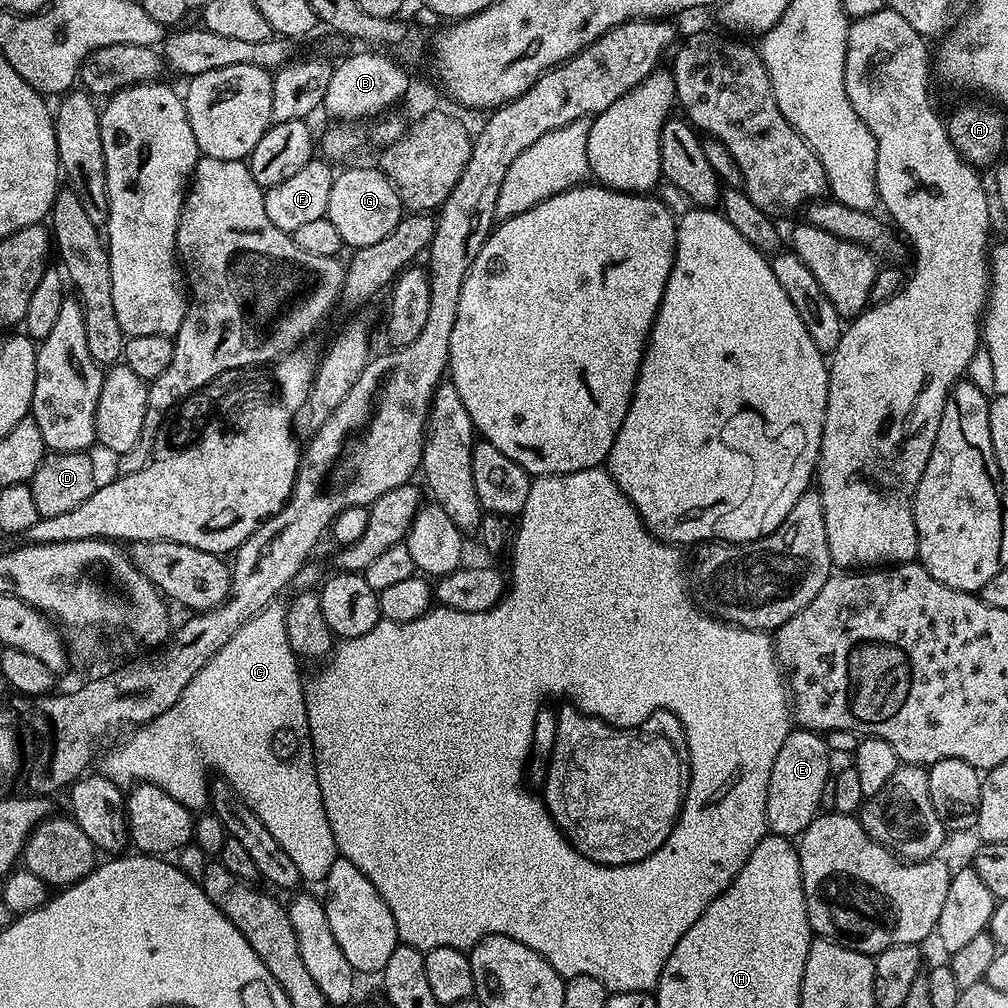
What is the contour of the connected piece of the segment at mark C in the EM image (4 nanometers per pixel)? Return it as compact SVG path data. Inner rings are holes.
M260 616L250 618L250 622L246 622L246 626L242 626L242 630L238 630L238 634L234 634L234 638L230 638L230 642L226 642L226 646L222 646L222 650L218 650L218 654L214 654L214 658L210 658L210 662L206 662L206 666L202 666L202 670L198 670L198 674L194 674L194 678L188 683L186 690L182 690L178 702L174 702L174 706L170 710L166 710L166 714L158 714L156 720L151 720L149 724L139 725L135 730L129 731L119 742L113 743L109 747L113 748L108 753L106 753L107 751L103 753L105 756L102 772L103 775L109 776L115 784L121 786L135 786L141 782L157 784L167 794L170 794L171 798L184 804L188 809L198 810L203 804L205 807L209 803L210 775L208 776L208 768L217 768L220 771L217 773L223 779L228 780L230 786L234 786L234 790L244 799L246 806L250 806L250 810L254 810L254 814L258 814L258 818L262 818L266 830L270 830L270 834L274 834L274 838L278 838L278 846L282 846L282 850L286 850L286 854L290 854L290 858L294 858L294 866L298 866L301 881L308 883L309 880L310 883L319 885L326 880L338 853L334 842L334 830L330 830L330 818L326 818L326 806L322 806L322 790L318 788L316 748L312 745L310 722L306 714L305 681L302 676L300 680L300 668L296 665L298 657L296 651L290 646L290 638L284 627L260 628L261 622Z

